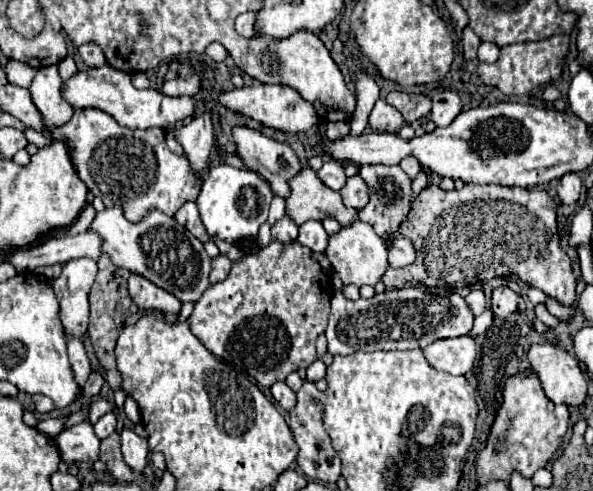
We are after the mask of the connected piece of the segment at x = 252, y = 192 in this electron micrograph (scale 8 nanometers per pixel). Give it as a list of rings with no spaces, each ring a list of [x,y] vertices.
[[[219,163],[211,167],[209,175],[201,185],[201,193],[197,197],[197,207],[203,219],[203,225],[211,237],[237,243],[241,239],[255,239],[259,227],[267,221],[269,205],[273,193],[269,185],[251,169],[235,169],[227,163]]]

